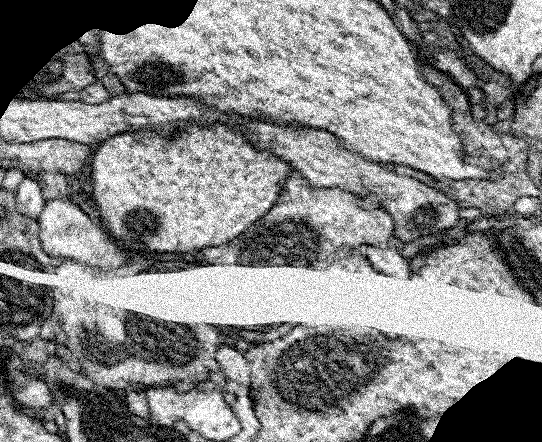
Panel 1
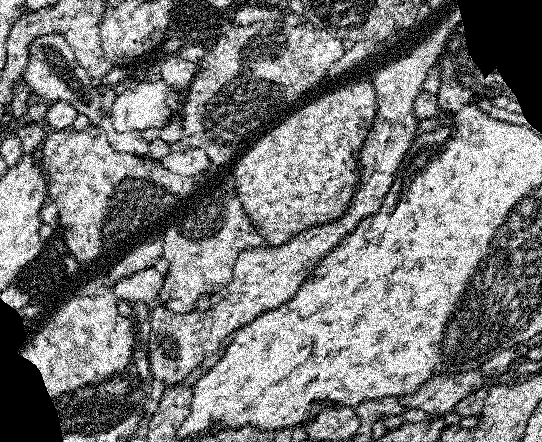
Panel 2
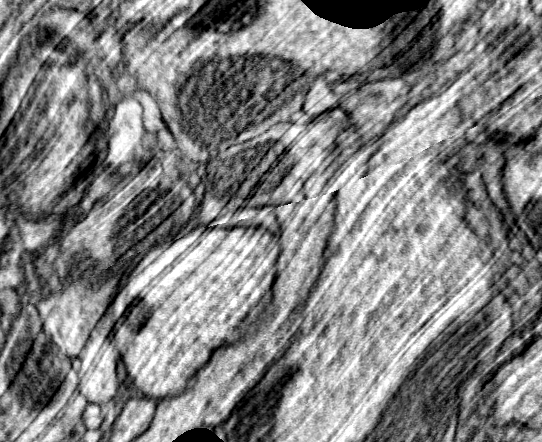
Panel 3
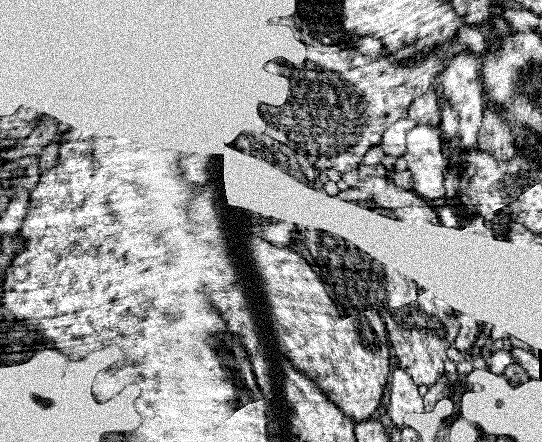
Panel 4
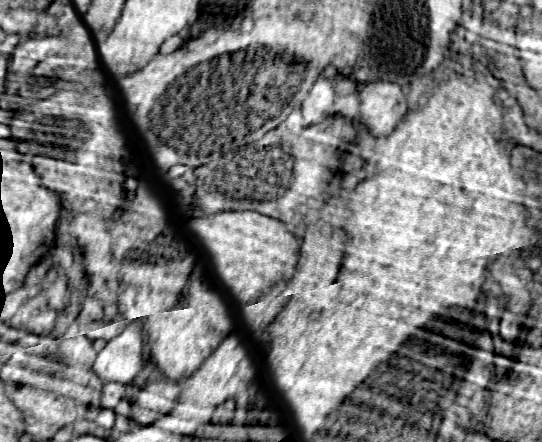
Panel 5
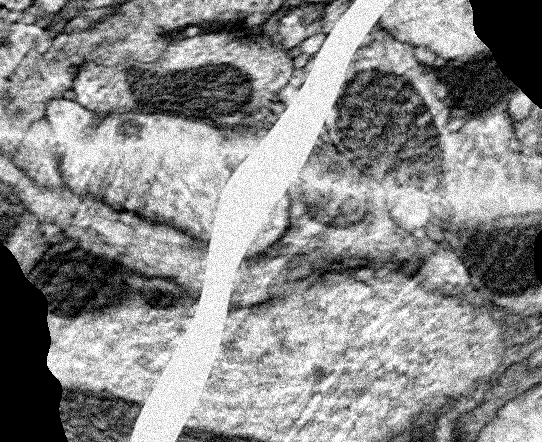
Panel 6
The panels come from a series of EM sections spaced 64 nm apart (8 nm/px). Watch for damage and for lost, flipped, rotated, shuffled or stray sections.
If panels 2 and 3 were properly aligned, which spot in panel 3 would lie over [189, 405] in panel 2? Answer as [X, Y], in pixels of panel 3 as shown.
[431, 99]

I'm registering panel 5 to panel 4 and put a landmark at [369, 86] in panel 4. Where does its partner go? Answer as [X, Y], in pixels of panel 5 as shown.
[162, 81]

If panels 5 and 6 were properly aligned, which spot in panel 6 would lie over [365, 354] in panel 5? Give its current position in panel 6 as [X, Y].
[211, 414]

